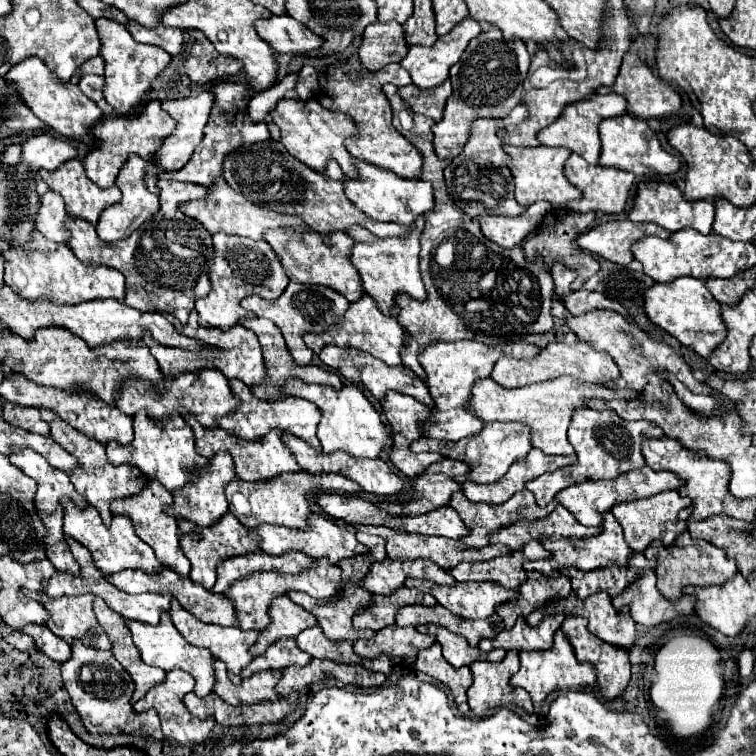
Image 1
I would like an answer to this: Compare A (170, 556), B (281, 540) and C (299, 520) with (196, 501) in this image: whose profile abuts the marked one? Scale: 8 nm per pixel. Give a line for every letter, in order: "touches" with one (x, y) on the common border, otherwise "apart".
A: touches (168, 504)
B: apart
C: touches (224, 492)

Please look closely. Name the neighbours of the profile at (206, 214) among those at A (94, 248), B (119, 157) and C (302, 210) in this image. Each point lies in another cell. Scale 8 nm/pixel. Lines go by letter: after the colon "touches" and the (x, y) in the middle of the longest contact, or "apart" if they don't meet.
A: touches (190, 216)
B: apart
C: touches (262, 206)

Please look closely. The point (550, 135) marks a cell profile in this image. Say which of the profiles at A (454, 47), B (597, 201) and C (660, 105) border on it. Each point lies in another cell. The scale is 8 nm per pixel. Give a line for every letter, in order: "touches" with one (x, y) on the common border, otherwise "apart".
A: apart
B: touches (583, 158)
C: touches (621, 96)

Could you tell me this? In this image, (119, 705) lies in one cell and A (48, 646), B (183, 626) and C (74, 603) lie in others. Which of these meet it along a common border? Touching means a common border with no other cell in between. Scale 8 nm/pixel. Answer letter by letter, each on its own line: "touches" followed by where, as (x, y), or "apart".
A: touches (71, 653)
B: apart
C: touches (88, 646)

